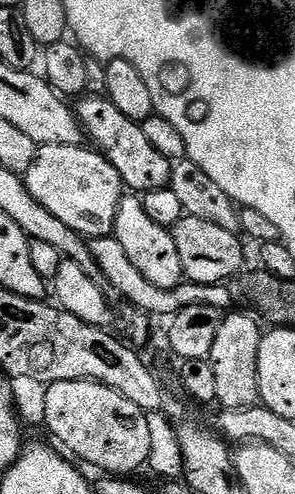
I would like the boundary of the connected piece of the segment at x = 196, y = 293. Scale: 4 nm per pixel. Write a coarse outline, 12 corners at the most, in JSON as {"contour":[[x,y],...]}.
{"contour":[[112,235],[89,242],[114,293],[143,315],[233,306],[231,286],[156,287]]}

